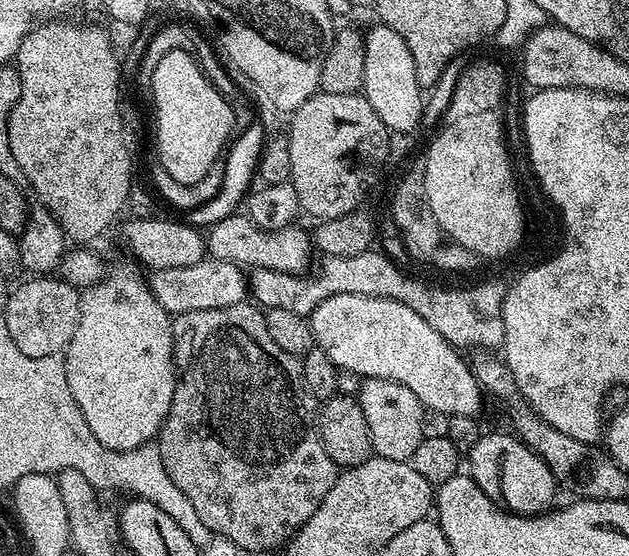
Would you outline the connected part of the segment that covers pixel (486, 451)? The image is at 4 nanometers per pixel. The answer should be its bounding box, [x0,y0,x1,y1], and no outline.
[468,430,555,517]

